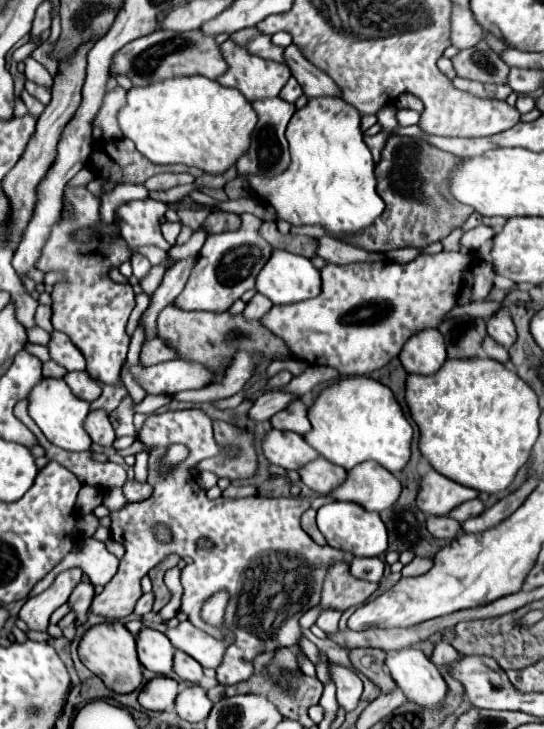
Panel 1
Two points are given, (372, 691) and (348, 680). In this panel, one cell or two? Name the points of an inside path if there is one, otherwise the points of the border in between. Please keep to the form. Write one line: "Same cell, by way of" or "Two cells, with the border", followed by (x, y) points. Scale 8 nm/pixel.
Two cells, with the border (358, 673), (359, 677), (363, 681), (363, 693), (361, 696), (361, 700)

